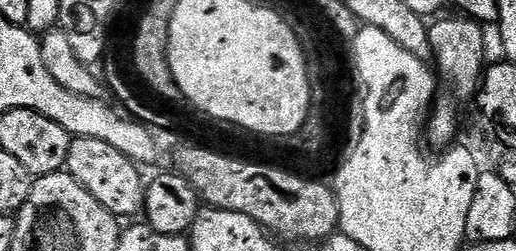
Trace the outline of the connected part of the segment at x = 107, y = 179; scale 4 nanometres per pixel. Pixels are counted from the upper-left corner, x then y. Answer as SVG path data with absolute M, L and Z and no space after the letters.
M75 137L70 145L70 157L66 157L66 174L74 177L98 205L102 205L111 215L139 216L144 210L144 189L146 179L140 176L141 168L126 153L118 153L114 145L98 141L98 137Z

